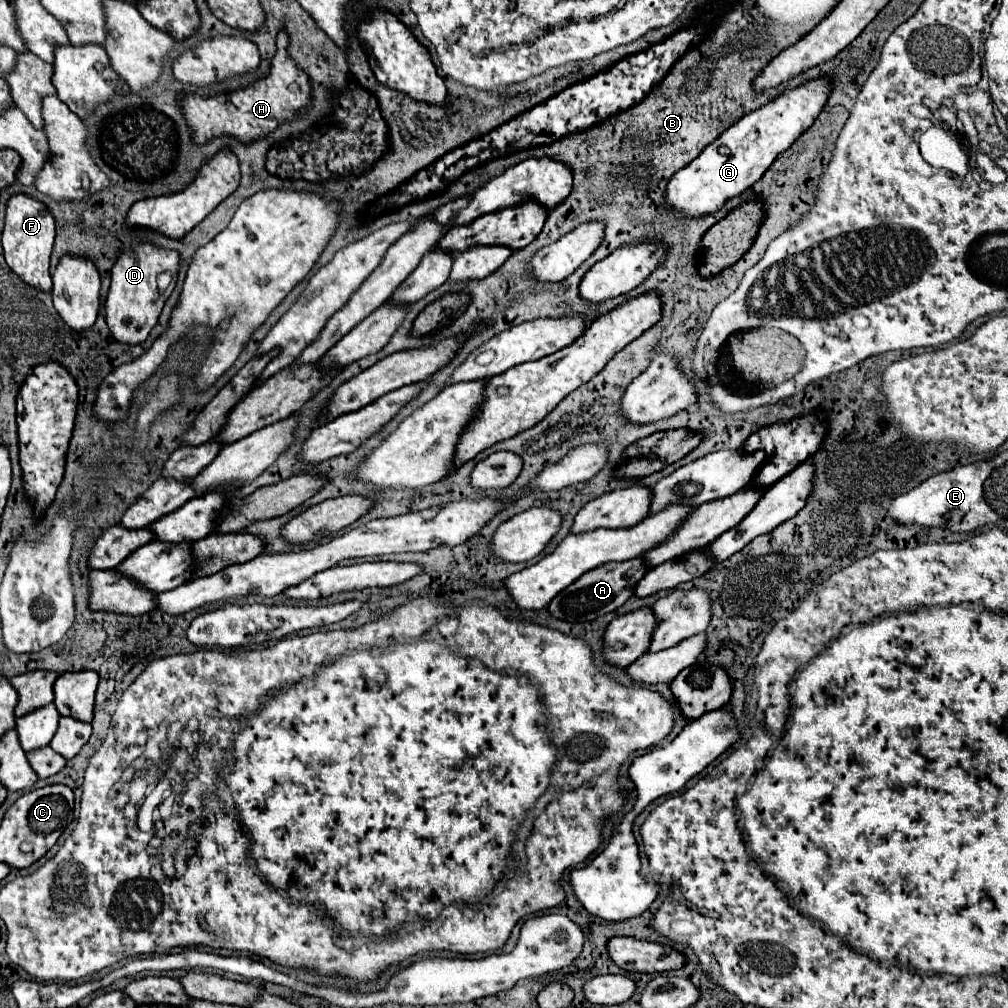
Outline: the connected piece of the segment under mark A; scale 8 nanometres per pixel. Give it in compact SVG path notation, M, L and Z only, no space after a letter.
M642 557L620 561L620 563L618 561L604 563L598 569L592 569L592 571L584 573L570 587L566 587L562 593L558 593L552 599L552 603L548 605L548 609L558 619L592 621L592 619L600 617L600 615L606 615L606 613L618 609L620 605L624 605L634 595L634 589L638 585L638 581L646 575L646 571L648 571L648 565L644 563Z

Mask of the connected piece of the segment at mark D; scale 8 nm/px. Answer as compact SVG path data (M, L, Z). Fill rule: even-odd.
M140 243L126 251L122 251L112 267L112 285L110 293L106 297L106 321L112 331L112 337L120 343L138 345L142 343L150 329L156 325L160 311L164 307L164 301L170 297L174 289L174 281L166 291L160 291L156 285L158 273L170 269L172 275L178 275L180 267L180 253L172 249L162 249L152 243Z

